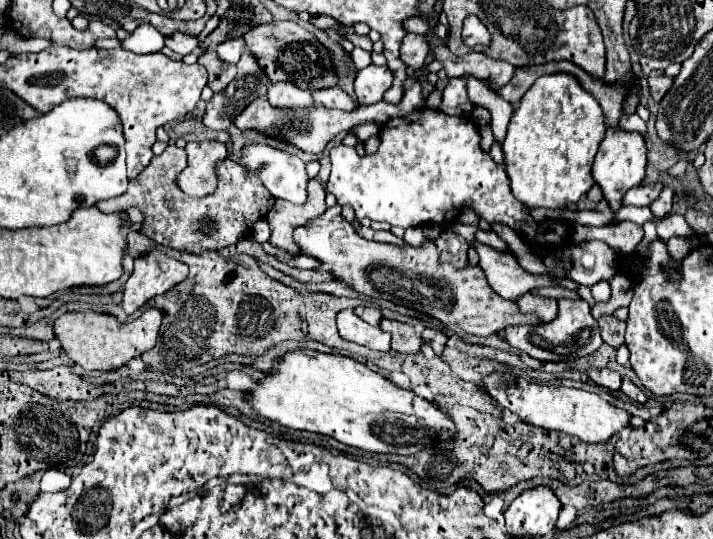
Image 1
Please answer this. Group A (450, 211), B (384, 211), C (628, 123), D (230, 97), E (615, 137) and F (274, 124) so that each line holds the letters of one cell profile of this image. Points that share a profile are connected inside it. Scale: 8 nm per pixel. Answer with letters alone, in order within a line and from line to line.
A B
C
D
E
F

